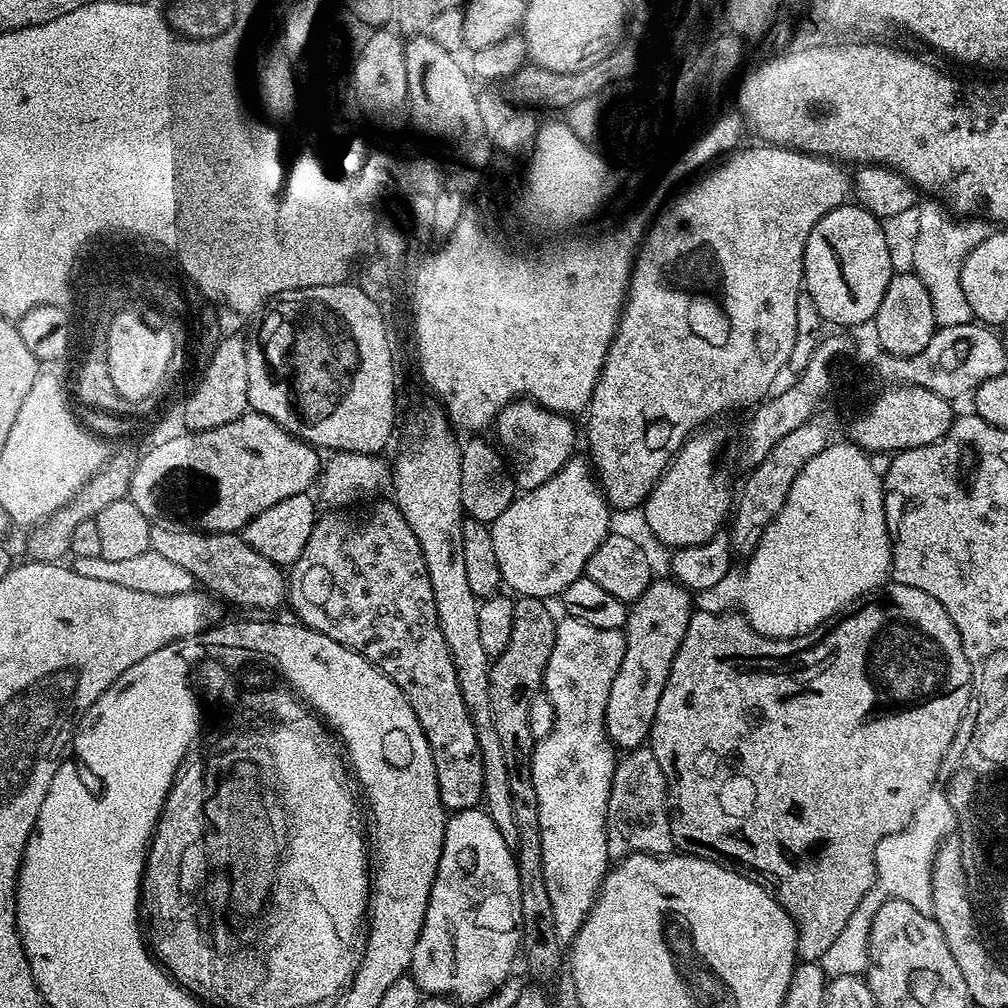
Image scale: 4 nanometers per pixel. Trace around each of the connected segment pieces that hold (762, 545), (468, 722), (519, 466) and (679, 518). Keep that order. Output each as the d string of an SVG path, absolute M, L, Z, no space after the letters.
M845 442L845 444L829 443L827 448L820 451L818 455L815 455L796 476L794 486L790 488L781 512L765 528L764 533L761 534L760 541L757 542L755 548L747 557L747 560L749 559L748 569L745 570L744 576L738 577L737 580L735 578L723 580L718 586L699 593L699 603L701 600L704 603L701 605L708 610L715 609L717 607L715 604L719 600L725 600L728 606L736 606L732 604L740 603L739 611L747 616L748 621L752 624L752 628L758 630L763 636L770 637L771 640L790 640L793 636L806 636L815 633L821 626L827 625L837 614L843 613L849 606L855 605L862 598L860 596L868 593L870 590L875 589L874 591L877 591L881 589L887 583L891 573L892 546L891 536L888 532L888 520L885 518L883 479L879 471L876 472L870 460L871 457L863 449L851 442Z
M388 499L374 505L364 524L359 524L340 512L328 512L325 516L323 513L310 534L310 542L306 542L302 554L290 566L286 583L286 604L287 607L292 607L292 612L296 615L293 617L299 623L354 650L382 674L389 676L398 690L402 690L406 702L410 702L426 734L445 809L453 813L477 807L484 798L484 766L478 734L462 696L446 638L442 636L422 546L418 546L414 530L410 530L410 522L402 518L395 503Z
M521 398L507 404L494 422L494 433L500 439L499 447L510 465L515 487L524 492L532 492L542 486L573 459L576 448L576 428L569 417L549 412L535 402Z
M705 431L696 434L677 453L672 460L664 476L661 477L655 491L648 496L642 505L644 520L648 528L664 544L669 544L669 549L679 550L681 548L697 548L700 544L706 544L714 539L721 531L724 519L729 519L734 508L734 494L728 489L728 472L716 465L716 459L720 456L720 436L716 432Z

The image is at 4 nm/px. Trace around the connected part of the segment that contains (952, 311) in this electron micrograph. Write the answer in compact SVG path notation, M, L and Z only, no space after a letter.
M939 207L929 210L924 228L916 234L916 246L912 252L910 268L918 278L922 278L926 290L930 290L930 302L934 302L937 325L971 324L974 317L970 302L966 302L966 294L962 292L960 271L969 252L992 235L994 228L983 218L957 218L950 214L947 207Z

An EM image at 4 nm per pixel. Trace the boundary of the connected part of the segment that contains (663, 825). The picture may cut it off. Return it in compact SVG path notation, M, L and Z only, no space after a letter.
M641 746L637 749L633 749L627 756L628 760L624 761L617 767L615 778L612 784L612 794L610 805L608 811L608 844L607 848L609 850L610 858L614 860L621 860L627 856L632 856L634 853L650 853L652 855L669 855L674 849L675 844L673 842L673 830L672 830L672 821L671 813L668 811L668 780L665 777L665 771L662 770L662 766L658 763L658 758L654 756L652 750L649 747Z

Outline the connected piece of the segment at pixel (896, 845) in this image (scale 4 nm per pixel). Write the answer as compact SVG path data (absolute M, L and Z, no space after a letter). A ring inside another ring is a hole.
M940 790L929 792L928 797L918 806L911 824L898 834L890 834L878 842L876 851L876 882L858 902L854 914L850 914L850 922L842 926L838 938L822 954L819 966L829 978L846 978L847 976L864 976L868 971L868 947L870 946L870 926L874 914L878 914L878 906L888 900L905 900L915 908L923 908L931 914L934 910L932 885L934 873L932 864L936 861L936 852L945 838L953 835L957 827L957 817L951 808L945 793ZM953 830L953 832L952 832Z

